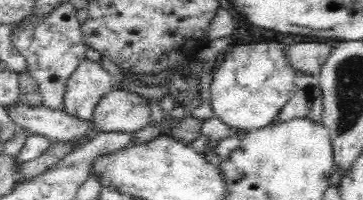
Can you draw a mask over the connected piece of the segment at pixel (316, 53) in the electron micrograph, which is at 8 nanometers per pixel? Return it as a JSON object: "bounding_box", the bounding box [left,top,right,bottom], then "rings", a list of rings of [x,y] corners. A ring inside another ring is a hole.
{"bounding_box":[284,41,333,76],"rings":[[[302,41],[302,43],[294,43],[290,47],[284,47],[286,49],[286,55],[290,65],[294,67],[294,70],[299,75],[307,74],[310,76],[319,75],[321,73],[321,66],[328,59],[333,47],[322,43],[308,43],[308,41]]]}

